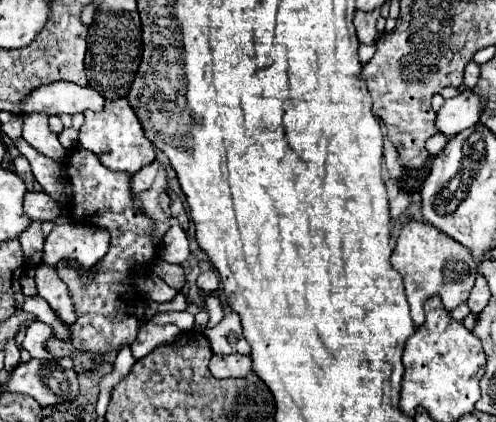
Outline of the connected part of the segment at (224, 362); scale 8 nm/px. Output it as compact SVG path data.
M212 354L208 368L214 378L242 378L252 372L252 360L250 356L242 354L230 354L230 356Z

